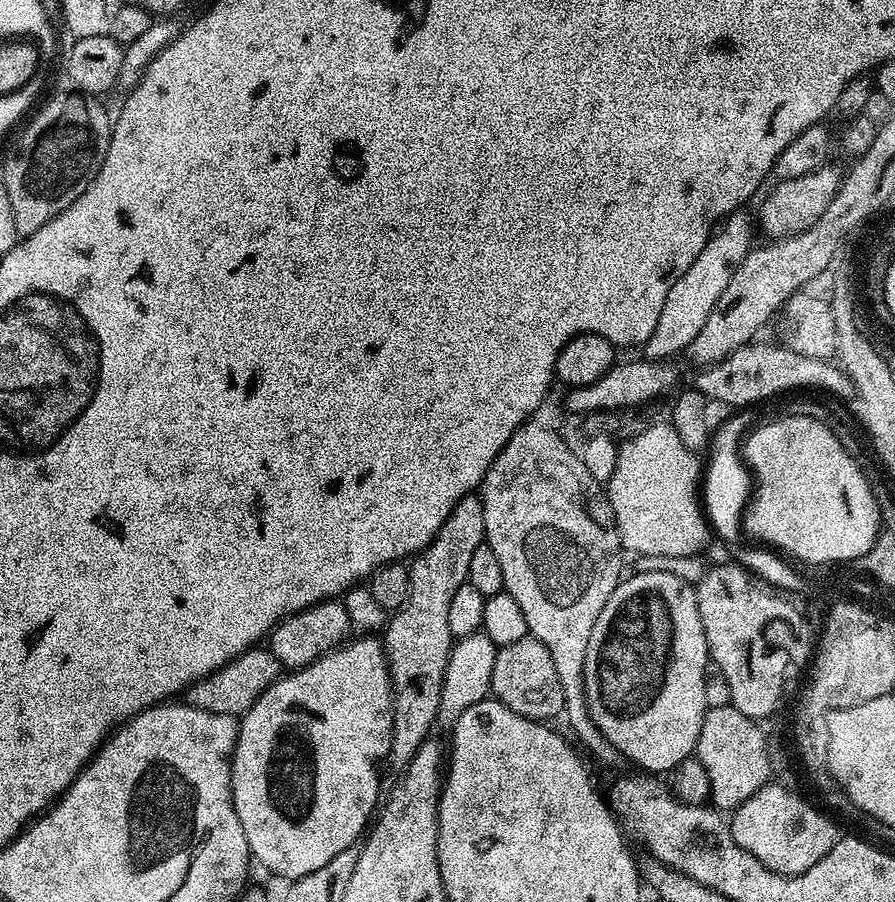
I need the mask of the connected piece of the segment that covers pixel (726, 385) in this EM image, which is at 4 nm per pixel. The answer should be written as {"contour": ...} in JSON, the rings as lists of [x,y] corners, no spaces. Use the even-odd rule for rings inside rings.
{"contour":[[[753,342],[734,350],[722,362],[701,367],[696,376],[695,391],[708,397],[709,401],[729,404],[732,410],[744,410],[756,406],[759,400],[768,400],[779,392],[792,392],[795,388],[821,388],[836,396],[853,395],[852,380],[839,363],[832,360],[806,358],[786,346],[775,348],[772,344]]]}

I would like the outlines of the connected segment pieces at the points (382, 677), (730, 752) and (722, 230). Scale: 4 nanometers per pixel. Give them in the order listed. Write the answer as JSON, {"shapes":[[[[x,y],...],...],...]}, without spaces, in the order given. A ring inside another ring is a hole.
{"shapes":[[[[372,634],[360,638],[364,640],[356,639],[349,639],[343,646],[321,654],[315,662],[307,664],[304,668],[297,668],[281,675],[280,679],[275,680],[260,695],[258,702],[254,702],[254,706],[250,706],[250,710],[238,720],[240,729],[236,735],[236,749],[233,750],[231,759],[234,810],[238,814],[238,822],[242,822],[248,851],[254,857],[255,863],[257,860],[262,867],[269,868],[276,876],[285,876],[285,881],[288,882],[306,874],[314,874],[314,870],[326,866],[330,858],[335,858],[342,854],[342,850],[353,847],[365,835],[372,816],[370,812],[380,786],[376,781],[376,763],[387,757],[392,741],[392,683],[383,643]]],[[[731,704],[707,709],[694,753],[702,762],[708,779],[708,795],[717,809],[735,810],[752,792],[769,783],[772,763],[761,725]]],[[[744,210],[731,213],[713,231],[712,236],[706,242],[706,246],[702,246],[702,254],[698,254],[698,258],[694,258],[694,262],[690,262],[690,270],[686,270],[686,274],[682,274],[682,278],[678,278],[678,282],[674,282],[674,286],[670,286],[670,294],[666,294],[666,302],[662,306],[658,326],[654,326],[654,334],[650,334],[650,338],[642,346],[643,355],[647,359],[667,360],[676,358],[679,352],[681,355],[687,350],[690,342],[694,342],[694,338],[701,332],[702,326],[706,326],[706,318],[710,318],[710,310],[714,310],[714,305],[718,303],[718,297],[722,294],[722,290],[726,290],[730,278],[734,278],[734,270],[738,270],[738,266],[744,261],[746,254],[751,252],[754,247],[754,241],[752,241],[754,220],[753,217],[751,220],[746,213],[747,211]]]]}

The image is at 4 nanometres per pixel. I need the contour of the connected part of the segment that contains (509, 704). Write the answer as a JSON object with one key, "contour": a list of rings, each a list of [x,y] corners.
{"contour":[[[531,635],[518,638],[518,642],[510,642],[510,646],[496,649],[491,695],[501,700],[505,708],[514,710],[514,714],[522,714],[531,720],[552,722],[564,710],[562,685],[554,670],[550,651]]]}

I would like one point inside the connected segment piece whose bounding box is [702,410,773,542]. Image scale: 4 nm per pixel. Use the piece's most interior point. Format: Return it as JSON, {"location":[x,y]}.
{"location":[741,429]}

